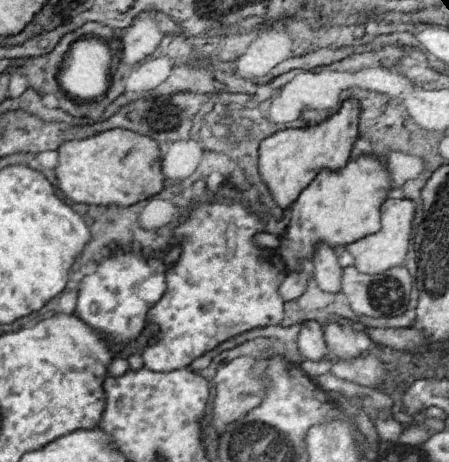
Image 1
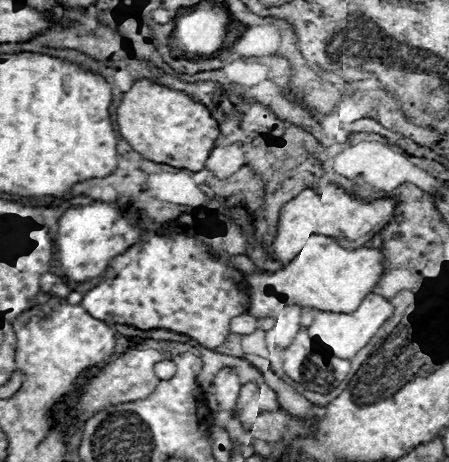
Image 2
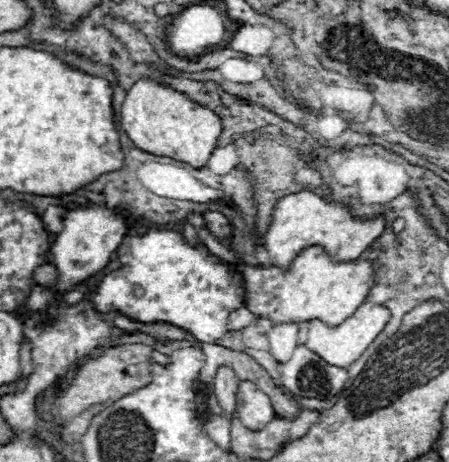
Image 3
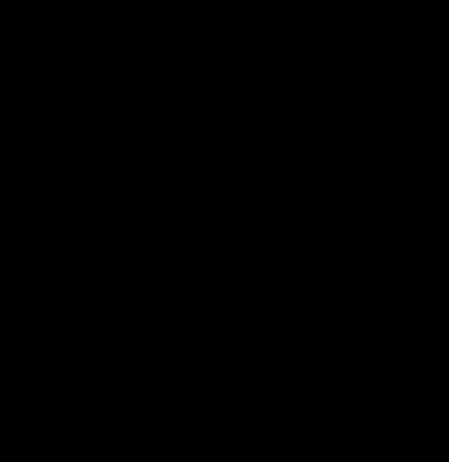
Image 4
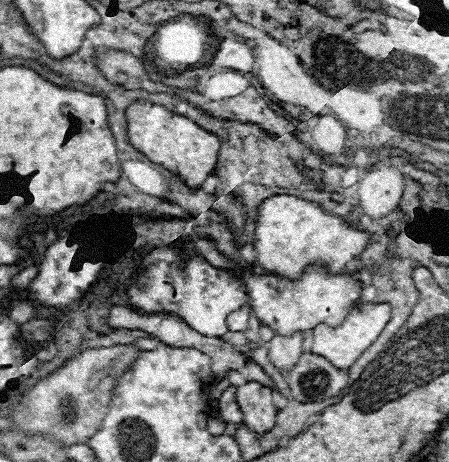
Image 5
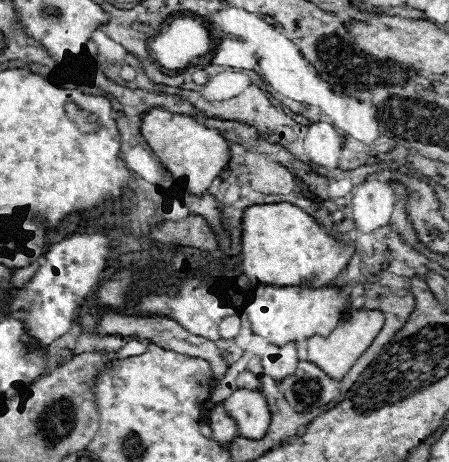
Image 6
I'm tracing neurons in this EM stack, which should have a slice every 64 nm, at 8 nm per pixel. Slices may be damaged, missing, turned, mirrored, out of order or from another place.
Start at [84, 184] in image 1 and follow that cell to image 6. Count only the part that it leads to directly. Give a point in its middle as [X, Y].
[195, 155]

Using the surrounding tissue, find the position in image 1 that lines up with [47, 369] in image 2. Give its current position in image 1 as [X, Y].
[158, 441]

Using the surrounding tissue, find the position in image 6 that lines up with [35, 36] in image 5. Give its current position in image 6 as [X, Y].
[41, 31]

